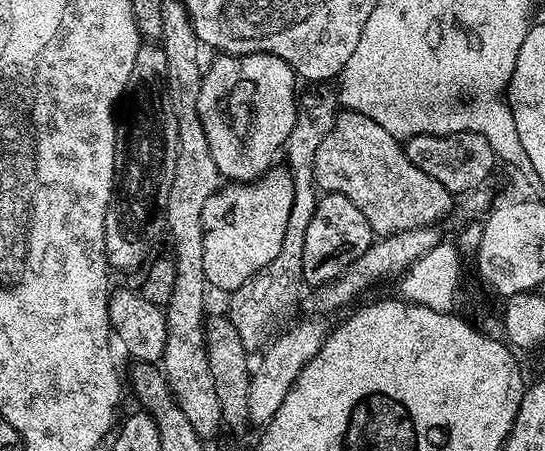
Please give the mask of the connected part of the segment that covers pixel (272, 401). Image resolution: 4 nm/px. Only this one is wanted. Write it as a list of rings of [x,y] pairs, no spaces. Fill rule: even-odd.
[[[315,319],[319,320],[305,320],[290,332],[283,333],[273,345],[270,343],[260,353],[260,355],[262,354],[261,361],[258,364],[256,361],[255,367],[252,369],[250,394],[247,396],[250,425],[264,426],[271,418],[275,418],[275,410],[279,410],[279,406],[283,406],[283,398],[287,398],[287,390],[291,390],[295,378],[299,378],[303,366],[307,362],[311,362],[311,358],[315,358],[315,354],[319,354],[327,335],[327,327],[325,328],[324,322],[321,321],[324,319]]]

